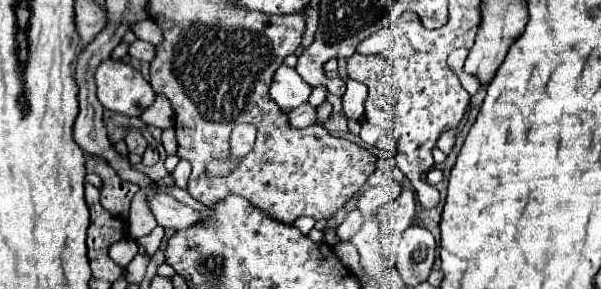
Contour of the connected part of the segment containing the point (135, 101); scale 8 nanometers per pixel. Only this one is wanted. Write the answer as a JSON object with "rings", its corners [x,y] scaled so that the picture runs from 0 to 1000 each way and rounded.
{"rings":[[[173,208],[160,242],[163,346],[176,381],[233,401],[260,339],[233,242],[203,208]]]}

